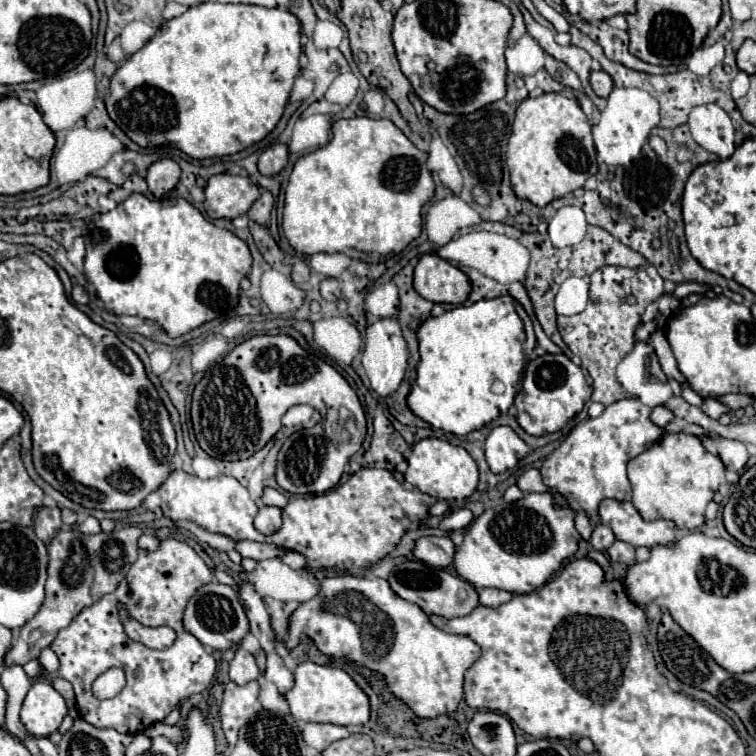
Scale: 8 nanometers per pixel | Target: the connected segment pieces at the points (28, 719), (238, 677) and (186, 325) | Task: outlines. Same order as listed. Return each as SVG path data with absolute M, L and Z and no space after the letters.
M36 681L32 683L22 703L20 719L30 735L48 737L60 727L66 713L68 707L64 703L64 697L52 687L52 683Z
M238 647L234 659L230 661L230 679L238 685L246 685L258 677L260 677L260 669L256 665L254 655Z
M134 193L118 203L116 209L96 215L86 239L84 273L96 287L104 307L116 315L136 315L154 321L170 337L186 335L206 321L232 313L238 305L240 281L252 269L252 255L246 241L206 221L204 215L182 197L148 199L142 193Z

